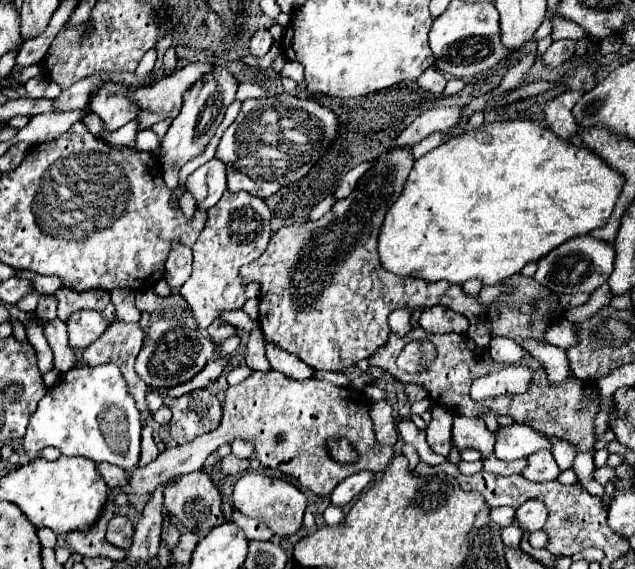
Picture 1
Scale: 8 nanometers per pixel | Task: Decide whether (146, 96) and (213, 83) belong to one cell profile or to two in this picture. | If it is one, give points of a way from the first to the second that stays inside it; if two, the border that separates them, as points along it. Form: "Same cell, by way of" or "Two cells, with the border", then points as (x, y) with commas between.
Two cells, with the border (172, 120), (181, 112), (183, 95), (186, 94), (187, 89), (190, 89), (196, 82), (202, 81), (205, 75), (212, 71), (210, 64)

